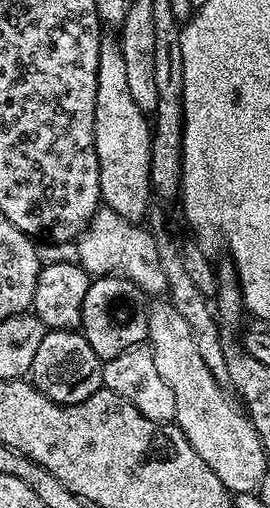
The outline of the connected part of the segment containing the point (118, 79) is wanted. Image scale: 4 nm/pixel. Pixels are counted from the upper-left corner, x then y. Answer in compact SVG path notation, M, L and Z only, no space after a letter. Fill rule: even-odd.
M101 40L98 51L98 95L94 103L94 147L100 172L100 200L107 208L114 209L126 219L137 223L147 218L153 204L151 201L154 201L150 171L151 139L152 126L149 118L140 110L138 103L134 103L134 95L130 95L126 63L122 59L119 40Z

